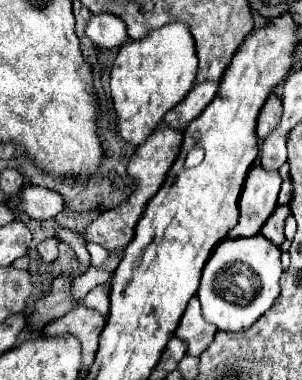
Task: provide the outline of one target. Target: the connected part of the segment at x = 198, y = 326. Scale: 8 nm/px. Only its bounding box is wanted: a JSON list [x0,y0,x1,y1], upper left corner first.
[176,296,216,356]

